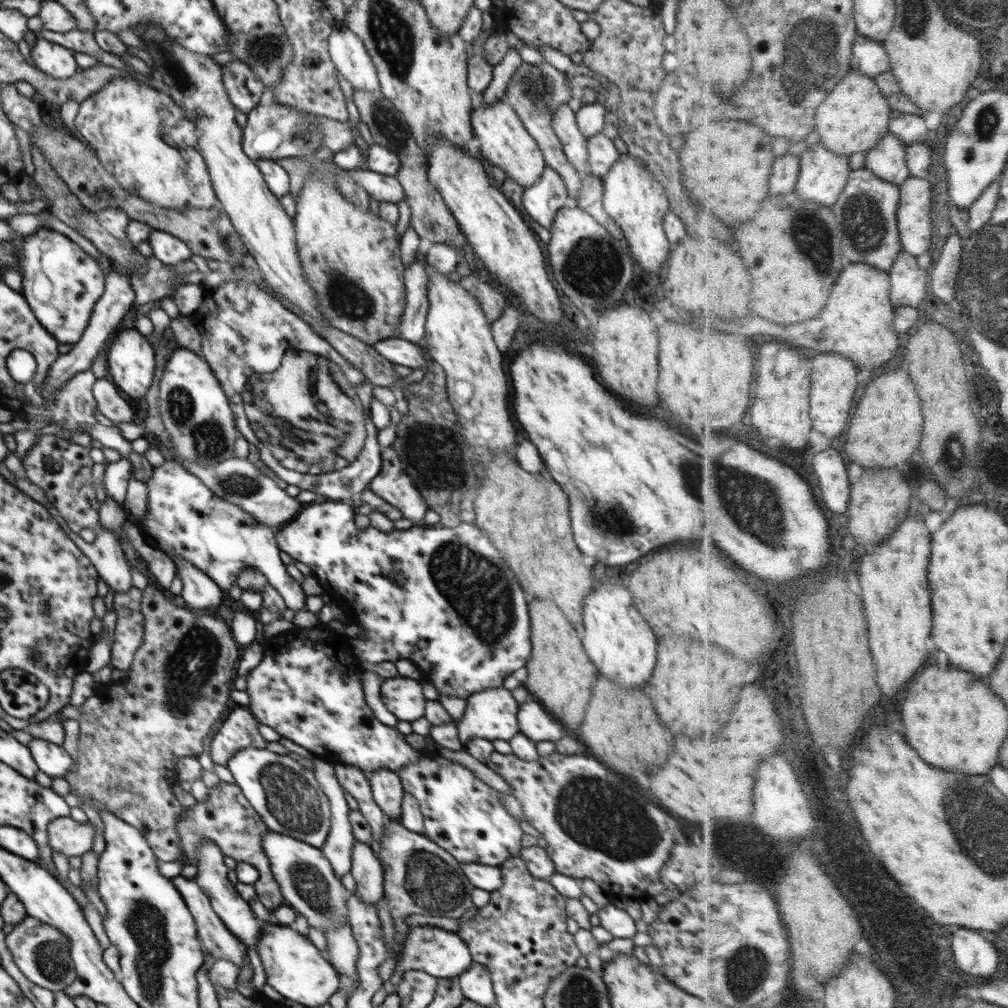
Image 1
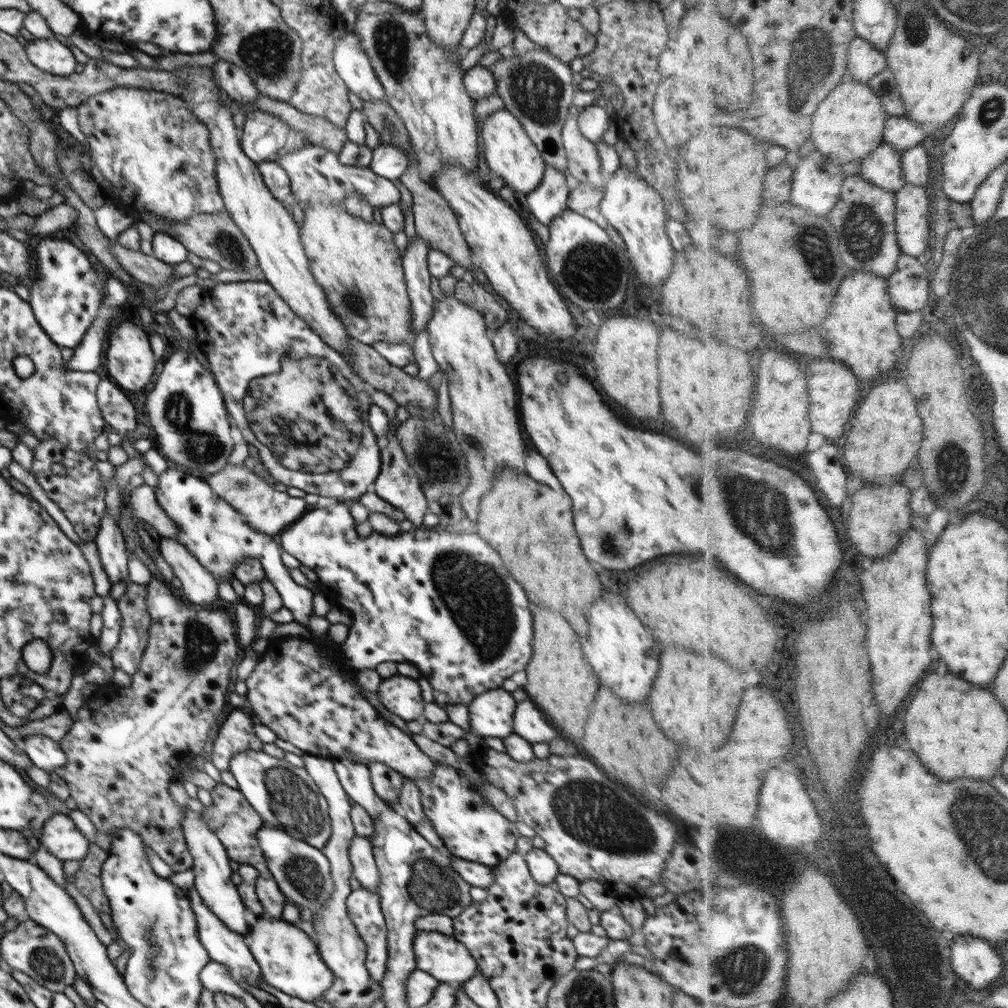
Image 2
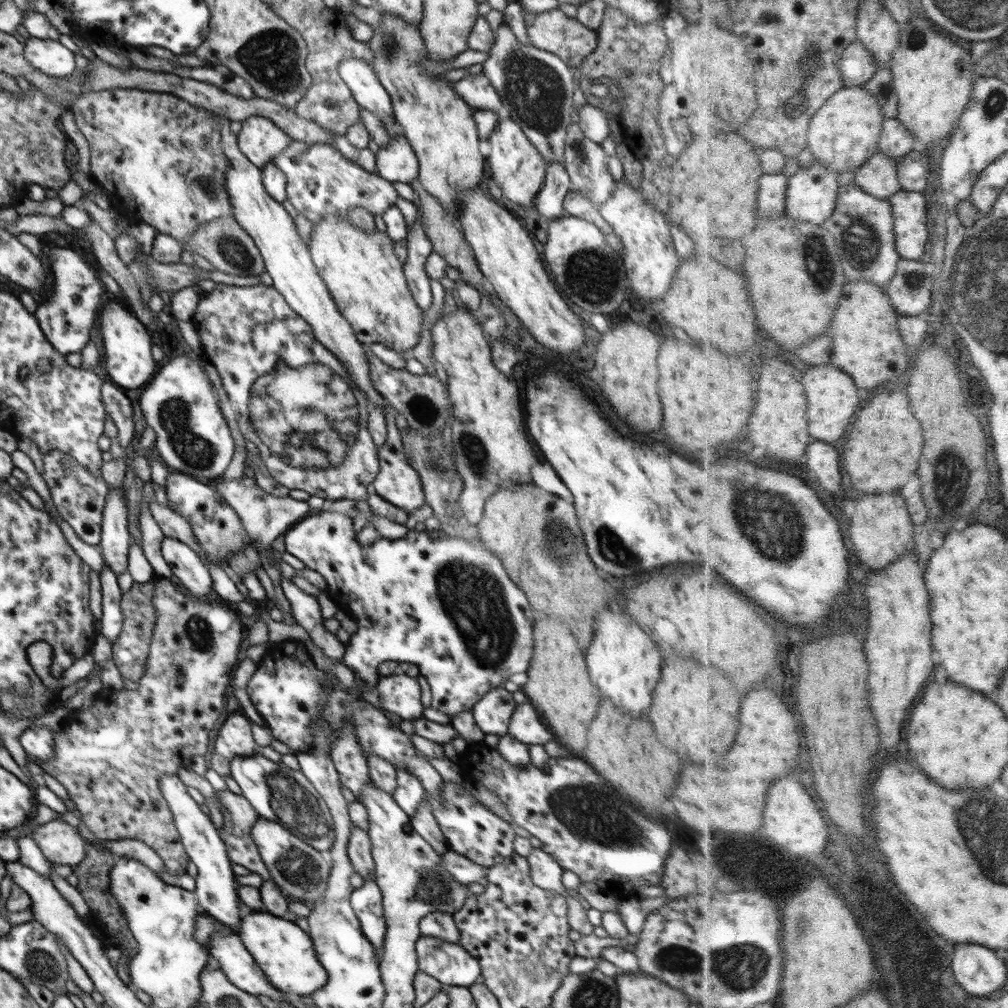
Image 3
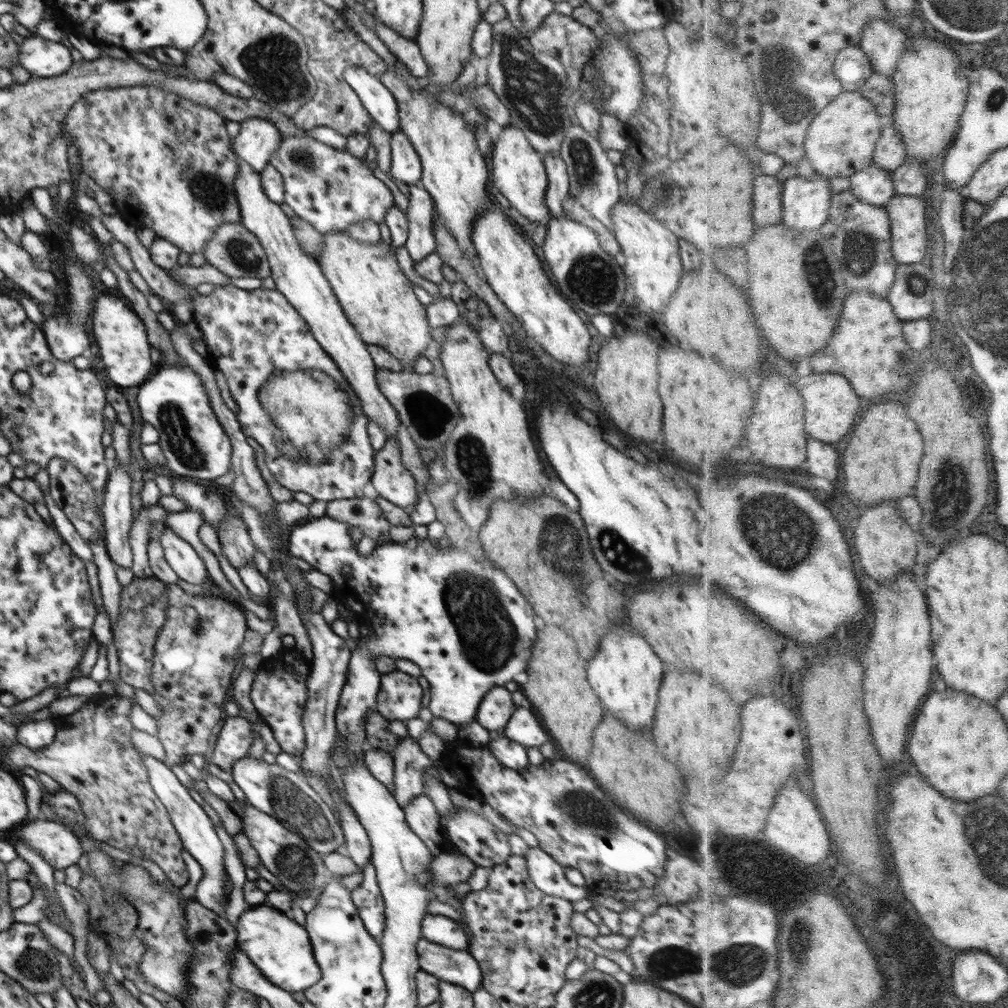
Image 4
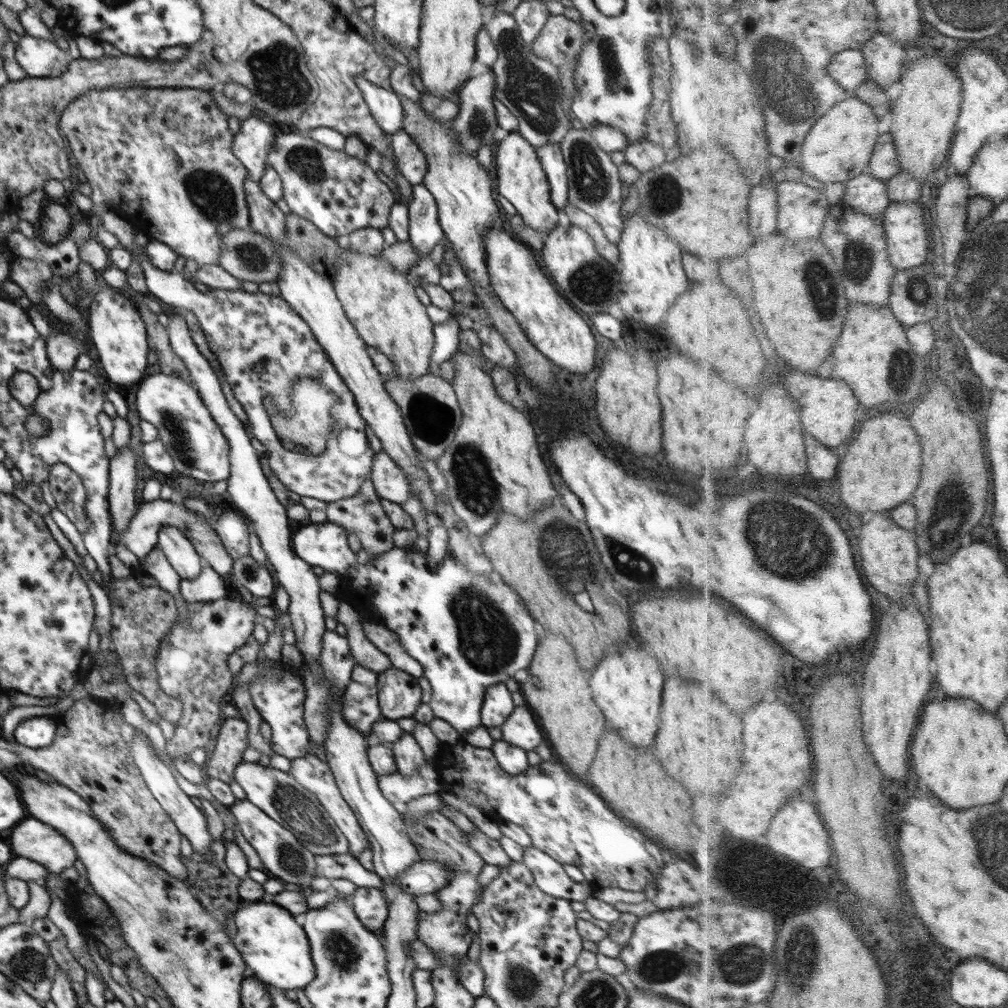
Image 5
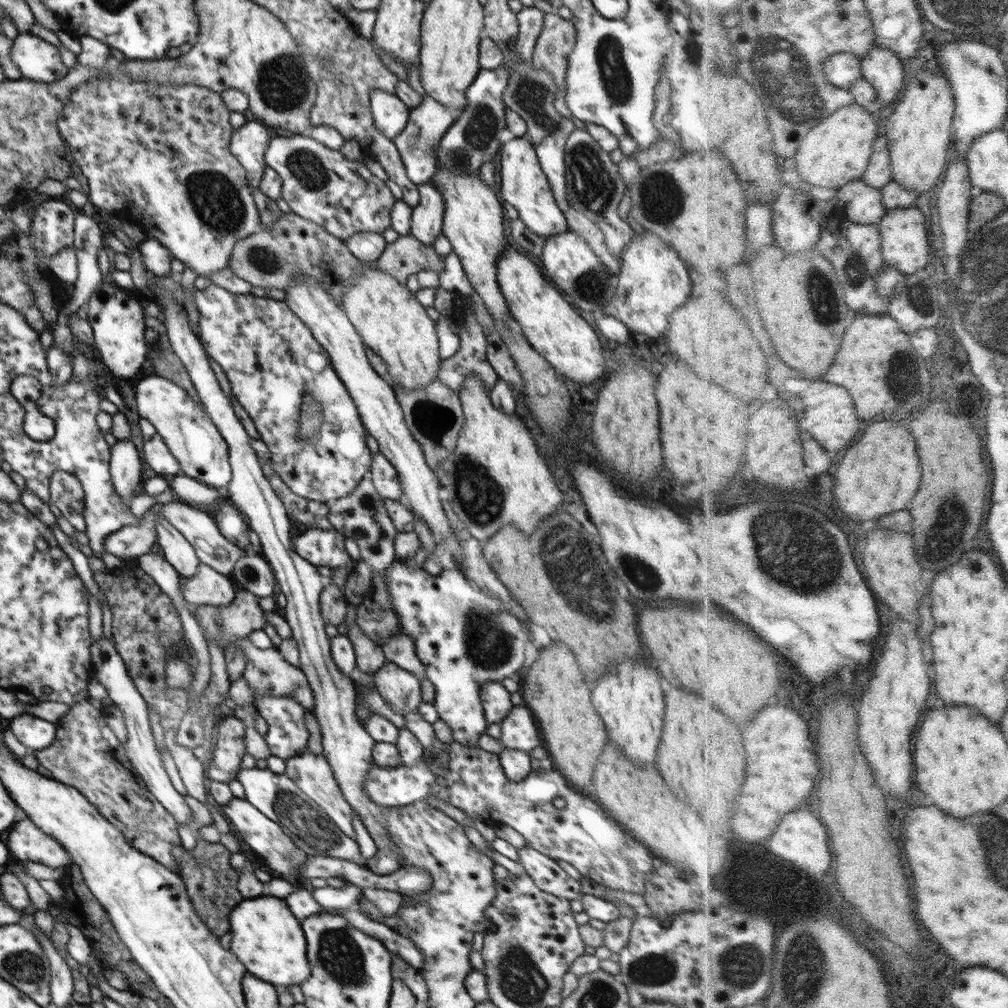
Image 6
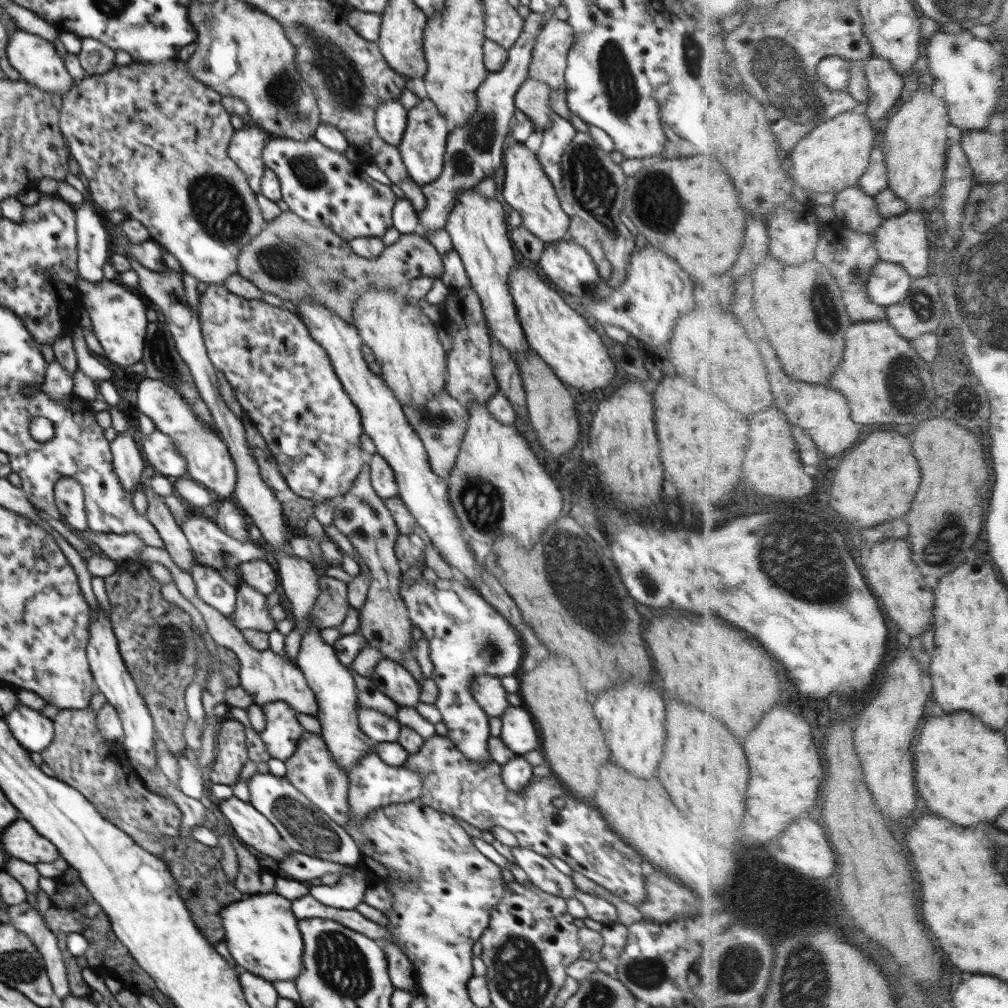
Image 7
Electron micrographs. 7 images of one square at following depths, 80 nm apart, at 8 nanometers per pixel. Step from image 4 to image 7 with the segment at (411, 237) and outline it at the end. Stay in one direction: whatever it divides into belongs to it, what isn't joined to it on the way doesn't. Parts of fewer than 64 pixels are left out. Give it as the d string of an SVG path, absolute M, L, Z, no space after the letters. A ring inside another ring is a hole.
M532 11L523 23L520 38L508 50L509 57L500 73L488 72L484 83L476 91L476 113L466 122L464 127L458 127L448 134L446 149L444 149L444 164L442 174L432 183L421 185L422 192L426 195L426 209L417 213L419 226L417 234L425 238L425 234L445 228L448 215L456 205L459 192L467 188L475 188L486 177L495 176L501 171L504 163L504 139L509 135L511 122L517 112L514 106L514 97L518 89L524 85L532 63L533 46L542 28L542 14Z

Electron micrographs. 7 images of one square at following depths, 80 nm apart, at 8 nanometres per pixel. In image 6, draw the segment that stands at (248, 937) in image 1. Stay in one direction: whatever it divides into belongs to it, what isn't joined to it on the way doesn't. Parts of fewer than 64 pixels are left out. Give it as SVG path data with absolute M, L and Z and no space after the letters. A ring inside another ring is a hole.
M104 635L98 640L93 641L89 648L91 656L92 673L98 679L101 685L108 692L111 698L111 704L114 704L123 712L125 720L127 739L125 740L125 751L132 766L143 778L147 789L162 803L162 806L169 810L177 820L179 826L185 824L188 826L191 821L191 808L184 801L184 795L178 793L168 778L164 769L161 754L154 743L152 728L150 727L150 716L148 715L147 702L143 696L136 690L122 657L118 654L113 638L107 638Z

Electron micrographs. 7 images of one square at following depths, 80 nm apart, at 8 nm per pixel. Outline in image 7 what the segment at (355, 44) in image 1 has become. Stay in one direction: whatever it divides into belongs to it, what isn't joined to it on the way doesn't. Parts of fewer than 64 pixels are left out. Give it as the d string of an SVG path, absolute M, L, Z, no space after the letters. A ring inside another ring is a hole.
M400 100L386 101L376 109L375 126L378 135L386 143L398 148L407 126L408 111Z

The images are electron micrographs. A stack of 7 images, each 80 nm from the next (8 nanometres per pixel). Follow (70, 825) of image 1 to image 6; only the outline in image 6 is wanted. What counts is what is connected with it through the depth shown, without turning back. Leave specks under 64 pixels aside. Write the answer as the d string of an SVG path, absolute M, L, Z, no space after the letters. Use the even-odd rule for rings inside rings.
M32 820L16 822L8 832L8 850L18 858L28 862L39 862L50 868L60 868L72 864L64 847L49 834L40 831Z

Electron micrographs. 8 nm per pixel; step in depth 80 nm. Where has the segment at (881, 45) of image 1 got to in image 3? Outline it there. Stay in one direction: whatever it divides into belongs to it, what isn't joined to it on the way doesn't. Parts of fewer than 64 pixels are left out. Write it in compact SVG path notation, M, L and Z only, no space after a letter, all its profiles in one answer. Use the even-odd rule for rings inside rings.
M859 38L845 50L842 57L845 86L866 86L878 74L880 67L878 58Z

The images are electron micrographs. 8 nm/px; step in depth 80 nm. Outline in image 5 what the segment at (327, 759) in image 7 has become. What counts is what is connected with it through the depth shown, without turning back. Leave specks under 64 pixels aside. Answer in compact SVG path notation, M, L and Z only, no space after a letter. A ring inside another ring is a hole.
M308 752L304 756L291 759L291 767L289 773L297 780L308 792L311 792L329 812L329 815L334 819L334 823L344 833L344 836L350 843L350 854L358 858L359 854L364 852L367 847L367 836L360 827L358 819L350 805L343 799L337 782L335 781L333 772L328 763L324 763L320 758Z

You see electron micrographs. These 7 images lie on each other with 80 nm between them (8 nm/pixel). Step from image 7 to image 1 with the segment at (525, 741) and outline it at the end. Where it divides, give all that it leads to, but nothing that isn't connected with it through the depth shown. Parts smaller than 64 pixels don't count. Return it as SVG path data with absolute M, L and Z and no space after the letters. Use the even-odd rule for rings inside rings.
M536 702L519 705L518 728L526 738L537 742L556 742L566 736L566 730Z

